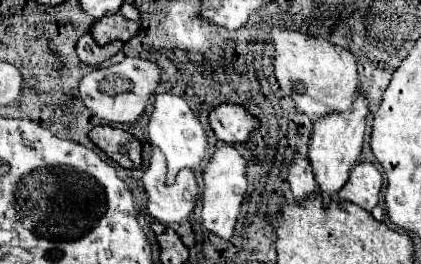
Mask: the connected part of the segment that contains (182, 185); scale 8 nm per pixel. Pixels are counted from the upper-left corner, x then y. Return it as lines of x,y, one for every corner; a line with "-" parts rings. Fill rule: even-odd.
158,147
150,149
150,165
142,175
142,185
144,185
144,191
148,195
148,203
146,203
148,217
152,217
152,219
166,225
166,223
178,223
194,211
194,205
196,205
196,199
198,199
198,185
196,185
194,173
190,169
182,169
174,177
174,181
168,181
168,177
166,177
166,159
158,151

